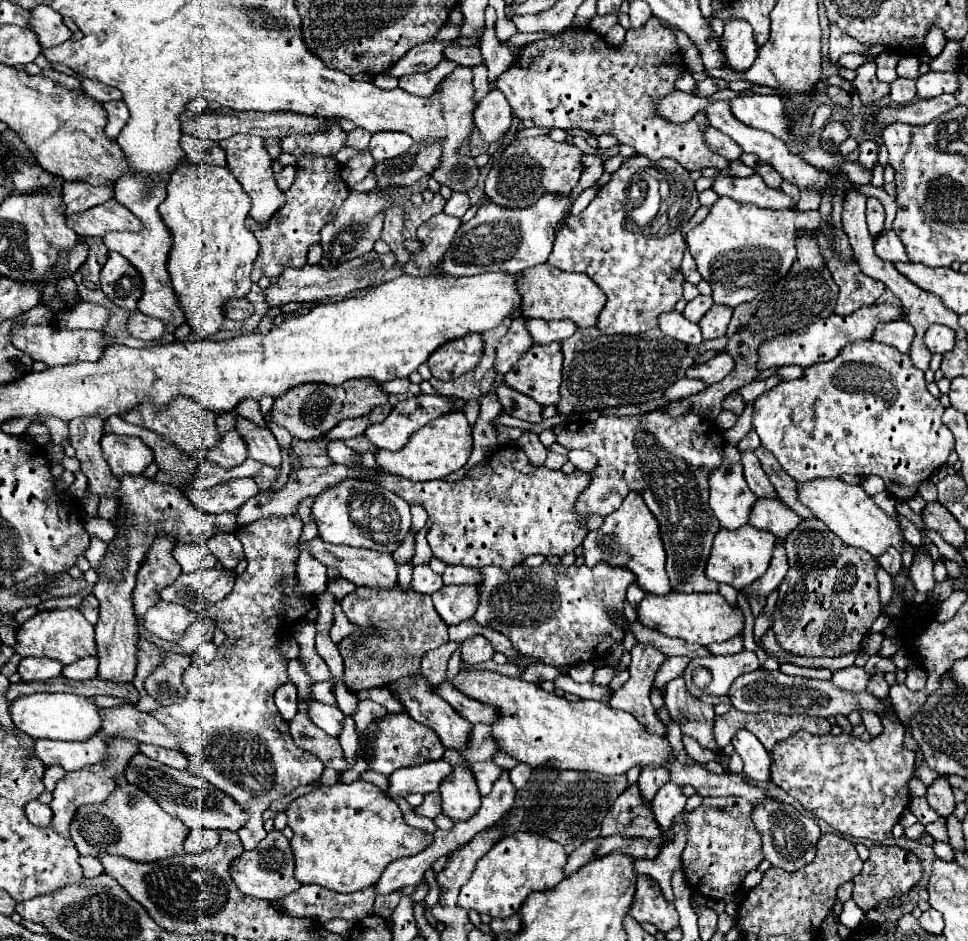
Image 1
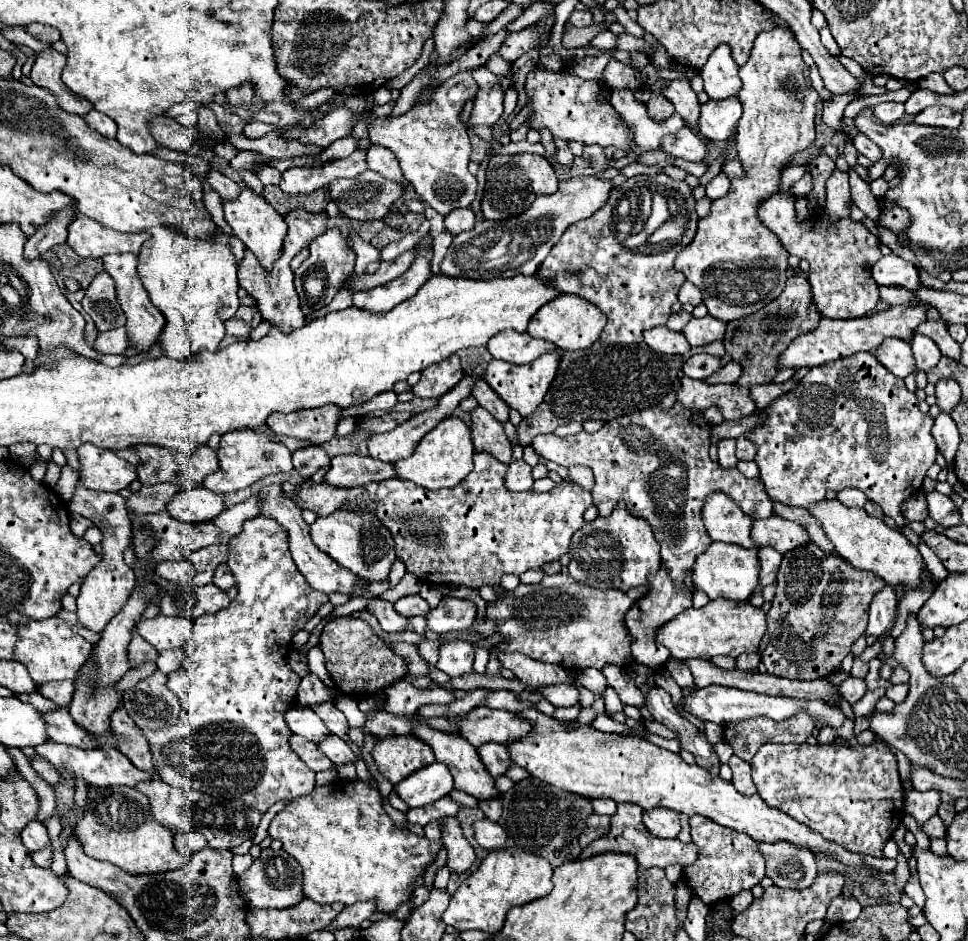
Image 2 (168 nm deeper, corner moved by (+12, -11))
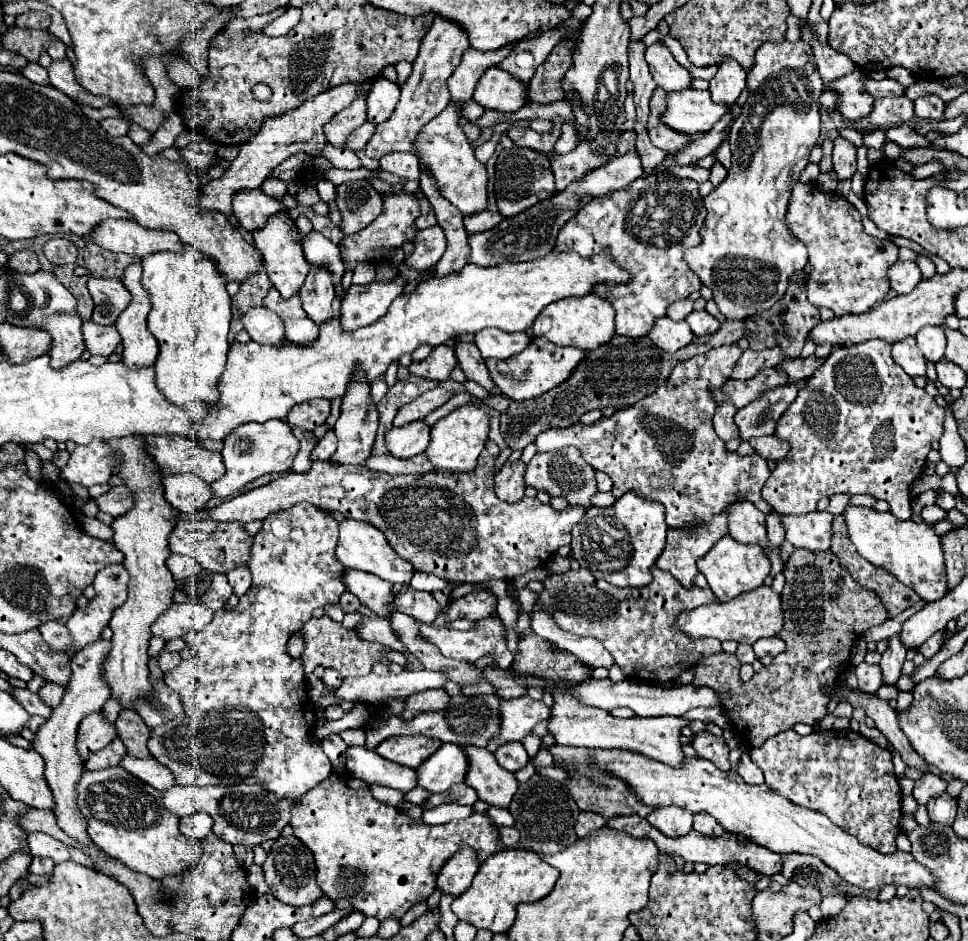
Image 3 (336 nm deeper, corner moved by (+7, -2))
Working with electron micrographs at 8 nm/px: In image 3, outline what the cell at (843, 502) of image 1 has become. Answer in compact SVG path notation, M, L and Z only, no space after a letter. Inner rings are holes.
M849 506L845 512L849 538L857 552L875 566L891 572L899 582L913 588L925 602L941 600L947 594L947 572L941 550L941 538L931 524L915 524L913 520L897 520L891 512Z

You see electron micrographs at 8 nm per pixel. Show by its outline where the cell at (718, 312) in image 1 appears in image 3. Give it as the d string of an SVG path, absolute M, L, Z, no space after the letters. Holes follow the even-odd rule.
M691 312L687 318L687 324L691 326L695 336L705 336L705 334L713 334L719 330L719 322L709 314L709 312Z

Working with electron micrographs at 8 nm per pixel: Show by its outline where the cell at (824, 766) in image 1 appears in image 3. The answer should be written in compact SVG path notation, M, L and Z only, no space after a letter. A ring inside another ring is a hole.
M785 730L763 746L751 748L751 760L763 770L765 782L787 800L823 812L831 822L857 836L865 846L891 854L901 820L901 788L893 772L891 752L853 730L825 730L799 736Z

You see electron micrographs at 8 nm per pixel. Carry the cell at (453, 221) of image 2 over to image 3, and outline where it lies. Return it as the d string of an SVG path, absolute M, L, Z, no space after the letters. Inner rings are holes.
M479 212L475 216L467 216L465 218L465 228L469 234L475 234L475 232L485 232L485 230L491 230L495 228L499 222L503 220L501 214L495 214L495 212Z

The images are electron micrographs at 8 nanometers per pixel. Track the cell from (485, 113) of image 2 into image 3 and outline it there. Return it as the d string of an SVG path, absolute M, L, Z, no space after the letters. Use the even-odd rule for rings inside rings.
M489 68L479 78L473 100L479 102L485 110L517 112L527 100L527 90L529 90L527 84L519 82L505 70Z

